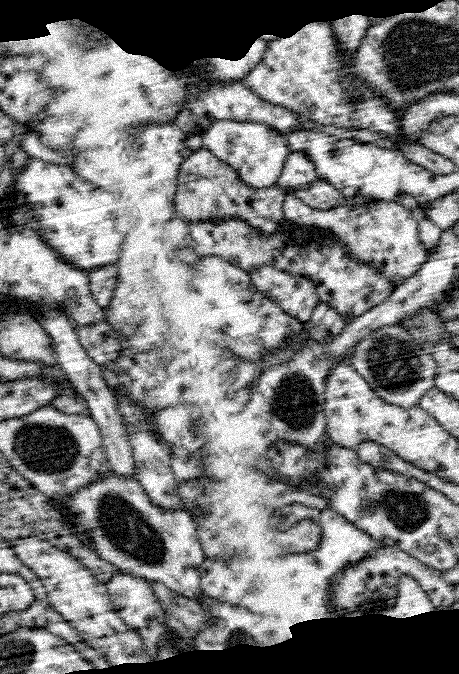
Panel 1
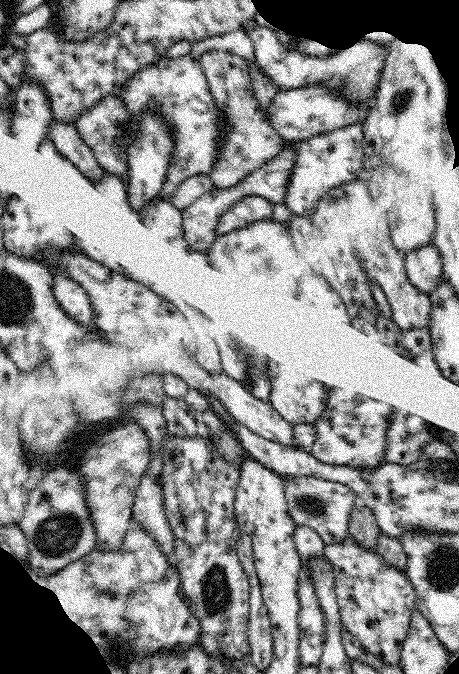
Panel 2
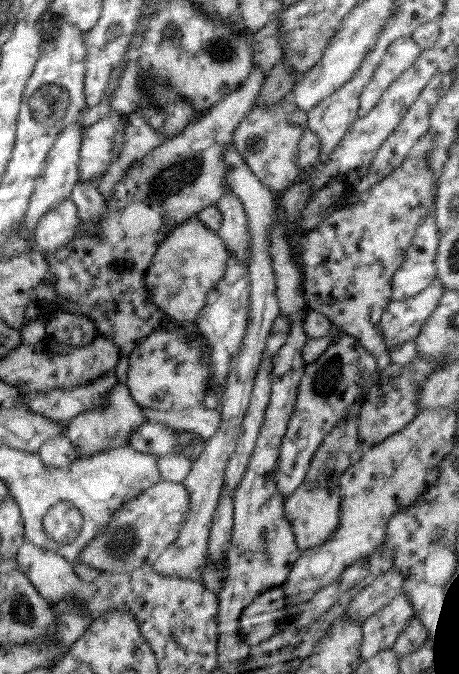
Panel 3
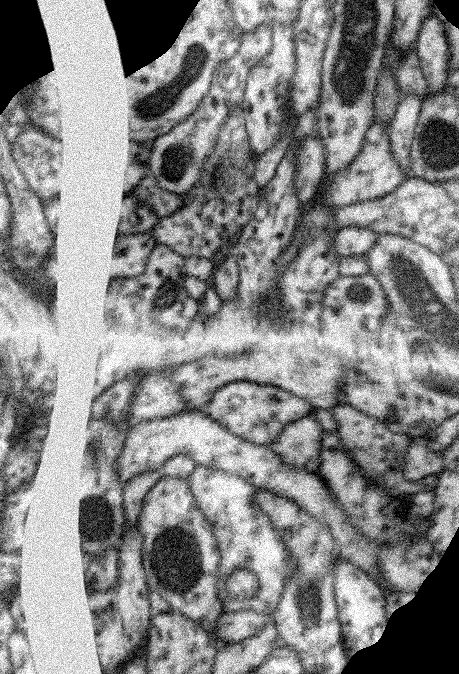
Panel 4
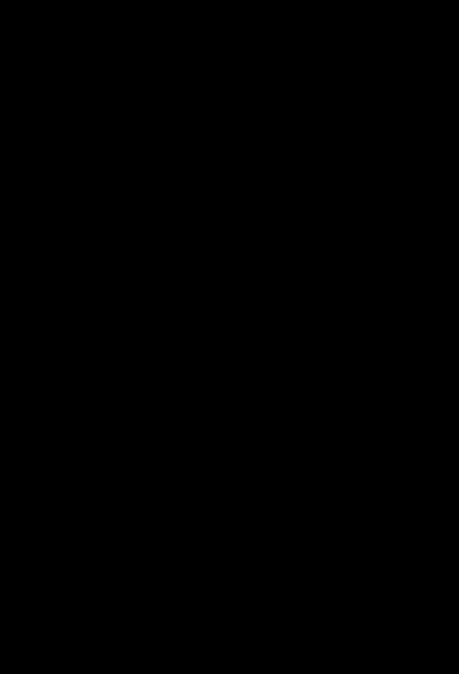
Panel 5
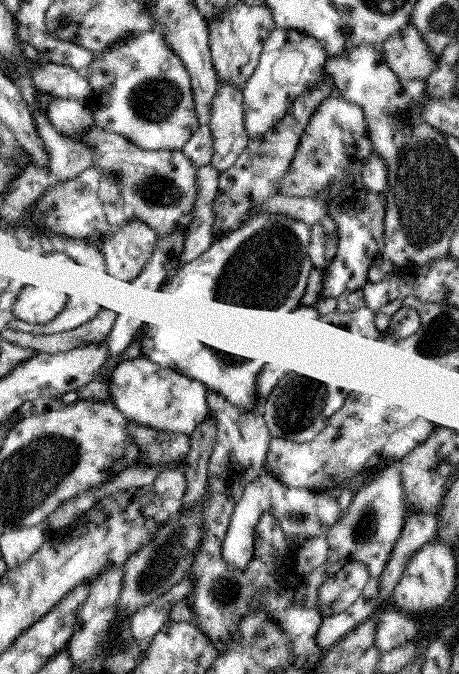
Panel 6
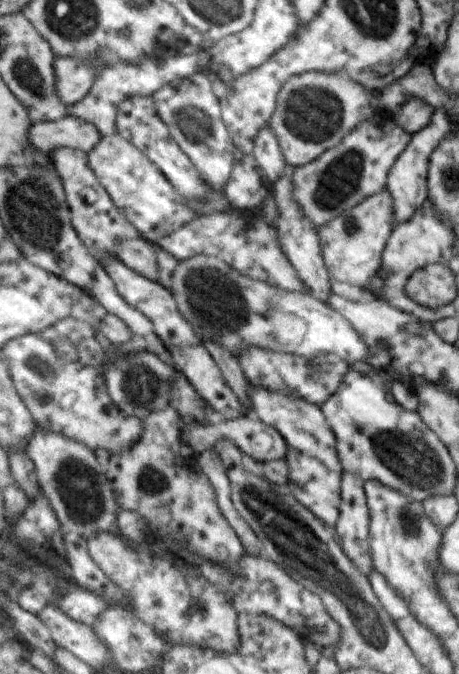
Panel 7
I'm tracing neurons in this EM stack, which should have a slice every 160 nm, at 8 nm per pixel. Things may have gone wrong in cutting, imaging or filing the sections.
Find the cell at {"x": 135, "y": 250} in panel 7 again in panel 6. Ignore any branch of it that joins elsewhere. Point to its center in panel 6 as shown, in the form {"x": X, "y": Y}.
{"x": 324, "y": 243}

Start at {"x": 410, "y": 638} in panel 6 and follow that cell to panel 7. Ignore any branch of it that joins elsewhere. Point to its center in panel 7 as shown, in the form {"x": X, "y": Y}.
{"x": 83, "y": 606}

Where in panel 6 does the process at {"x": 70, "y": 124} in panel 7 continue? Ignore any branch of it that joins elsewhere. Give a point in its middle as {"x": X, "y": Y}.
{"x": 454, "y": 117}

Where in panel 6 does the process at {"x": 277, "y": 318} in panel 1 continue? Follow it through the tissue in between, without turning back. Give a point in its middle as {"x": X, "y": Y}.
{"x": 156, "y": 398}

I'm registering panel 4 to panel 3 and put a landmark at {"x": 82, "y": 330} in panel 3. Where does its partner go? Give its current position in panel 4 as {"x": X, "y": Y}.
{"x": 371, "y": 428}

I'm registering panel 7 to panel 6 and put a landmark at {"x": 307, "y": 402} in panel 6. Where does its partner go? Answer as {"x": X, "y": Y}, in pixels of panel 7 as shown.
{"x": 134, "y": 375}

